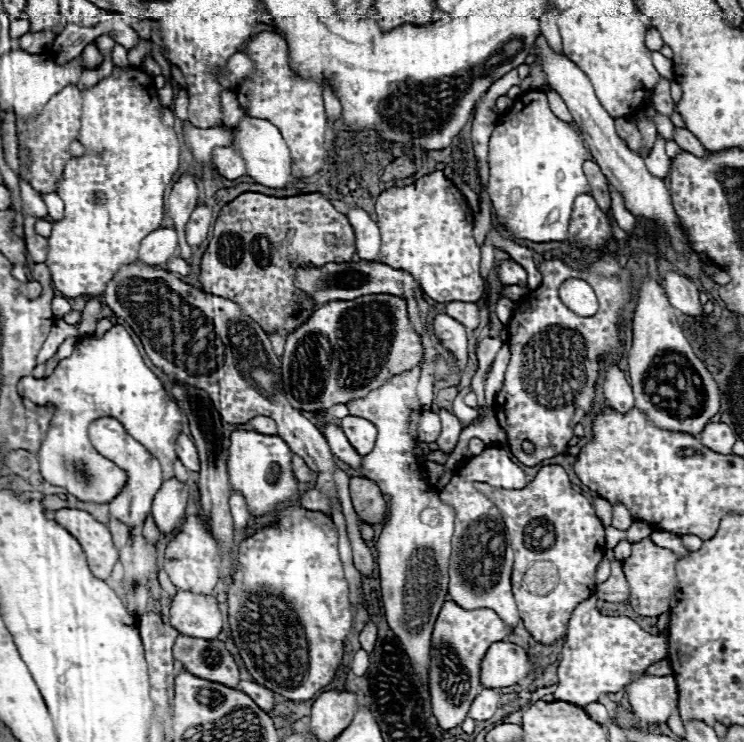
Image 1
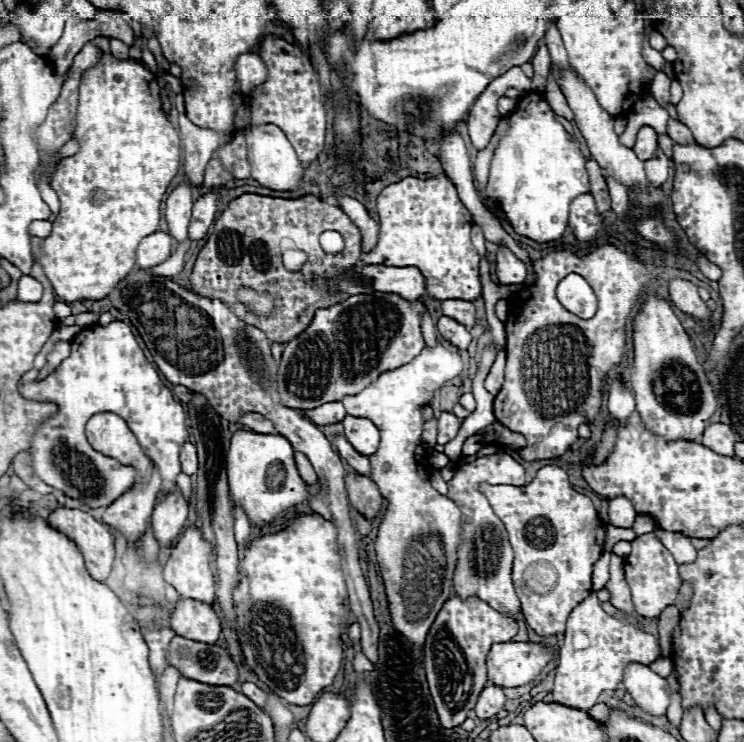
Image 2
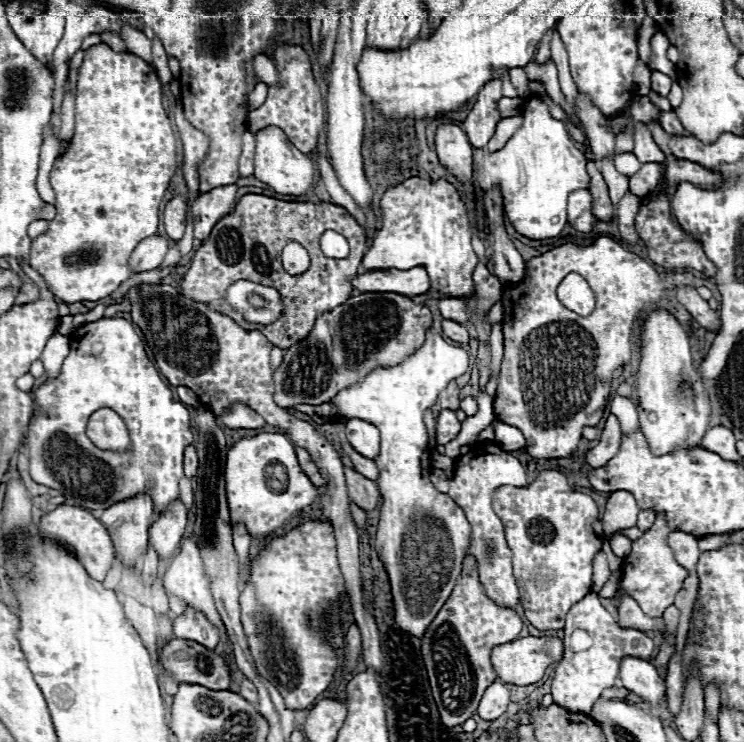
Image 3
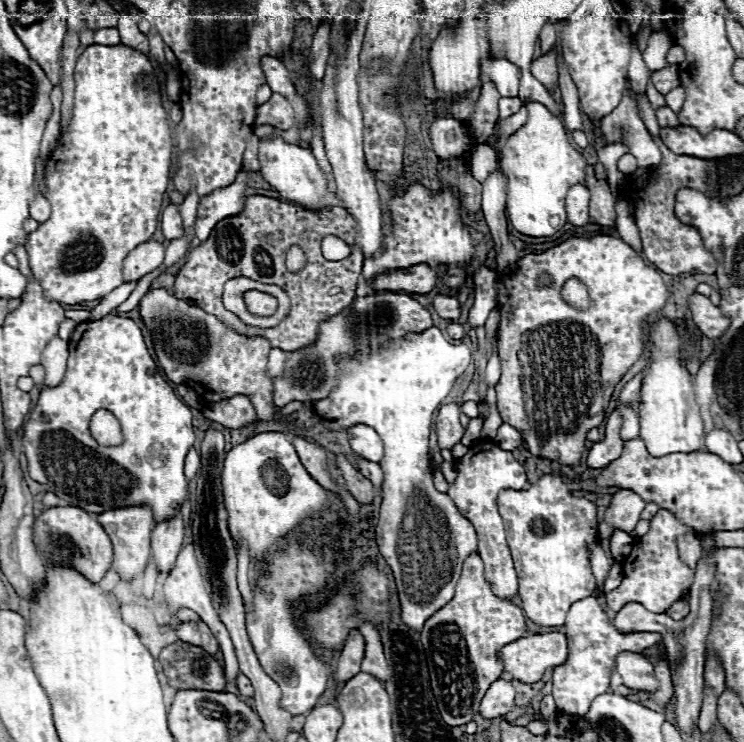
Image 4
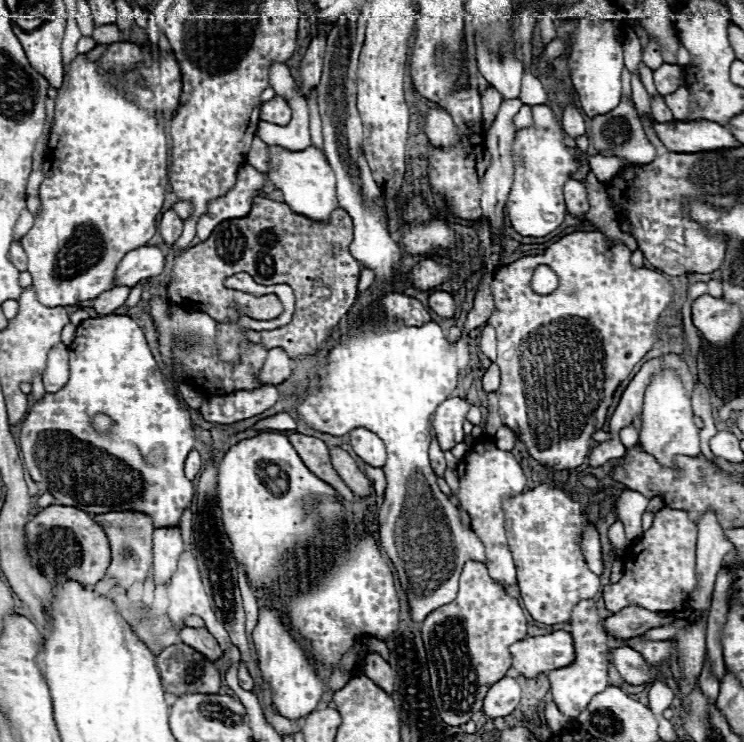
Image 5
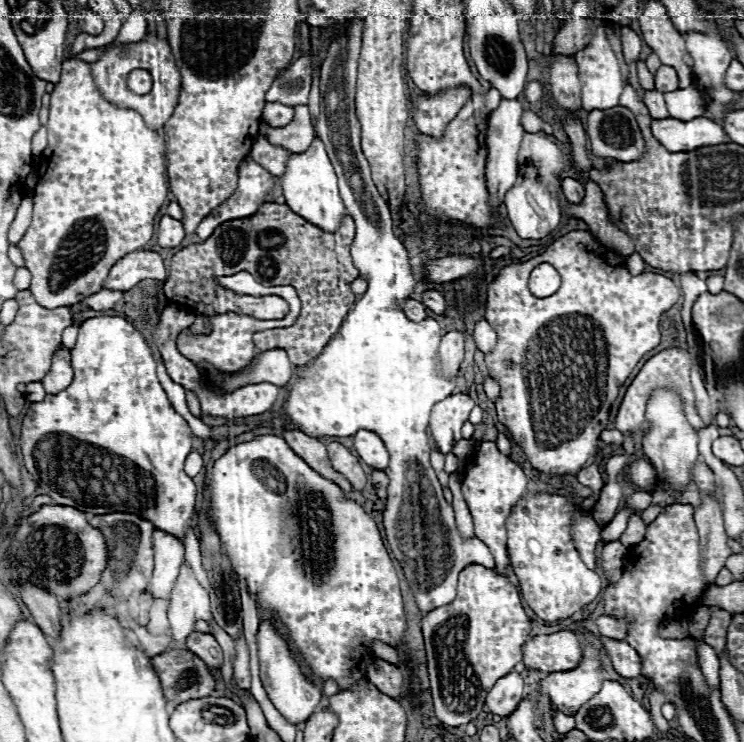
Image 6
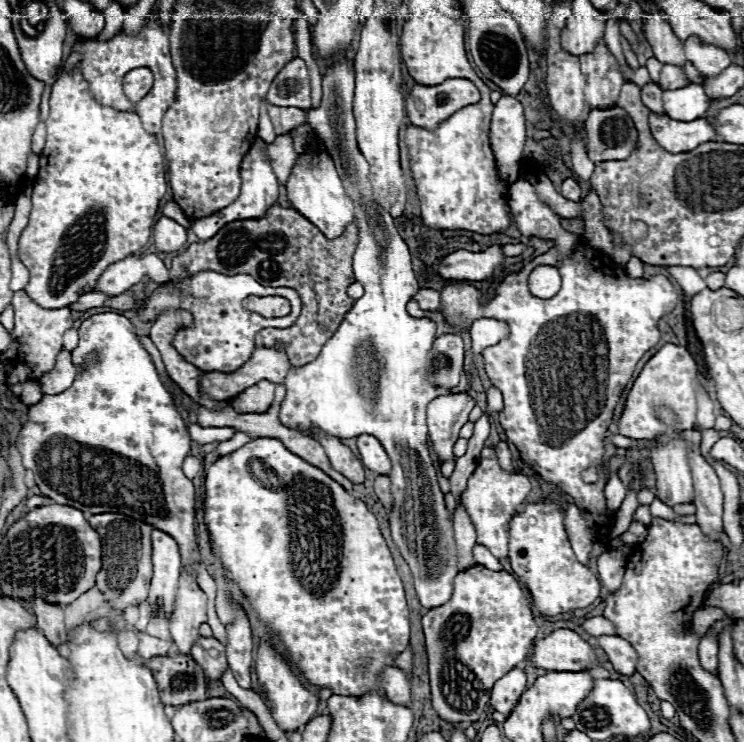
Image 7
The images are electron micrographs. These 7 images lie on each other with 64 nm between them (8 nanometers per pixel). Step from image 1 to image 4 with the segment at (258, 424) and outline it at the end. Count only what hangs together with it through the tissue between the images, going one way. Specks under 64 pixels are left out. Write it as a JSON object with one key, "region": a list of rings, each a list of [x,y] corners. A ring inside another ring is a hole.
{"region":[[[232,396],[202,408],[202,414],[226,428],[240,428],[256,422],[256,408],[248,396]]]}

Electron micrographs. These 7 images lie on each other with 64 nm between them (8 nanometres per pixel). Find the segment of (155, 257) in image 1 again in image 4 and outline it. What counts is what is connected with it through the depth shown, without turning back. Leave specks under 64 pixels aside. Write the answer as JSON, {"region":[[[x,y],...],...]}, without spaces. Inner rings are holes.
{"region":[[[148,240],[148,242],[136,246],[124,258],[124,266],[122,266],[124,282],[140,280],[142,276],[146,276],[146,274],[154,272],[156,268],[160,268],[162,262],[164,262],[164,244],[162,242]]]}

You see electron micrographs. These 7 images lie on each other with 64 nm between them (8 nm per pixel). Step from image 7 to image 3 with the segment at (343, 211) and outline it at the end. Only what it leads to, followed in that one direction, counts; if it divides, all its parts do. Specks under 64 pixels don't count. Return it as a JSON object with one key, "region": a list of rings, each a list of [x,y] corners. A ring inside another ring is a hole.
{"region":[[[268,126],[256,132],[256,160],[254,160],[254,176],[272,186],[278,194],[292,194],[302,201],[312,202],[330,202],[334,203],[326,188],[321,183],[321,178],[317,170],[315,170],[314,162],[310,156],[306,156],[304,152],[300,152],[288,138],[286,134],[276,128],[276,126]],[[316,186],[315,195],[308,197],[311,190]]]}

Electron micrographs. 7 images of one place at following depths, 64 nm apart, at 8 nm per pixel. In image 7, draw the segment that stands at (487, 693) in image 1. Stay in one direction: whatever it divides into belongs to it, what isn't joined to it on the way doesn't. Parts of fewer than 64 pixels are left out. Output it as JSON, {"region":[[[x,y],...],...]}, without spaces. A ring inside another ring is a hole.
{"region":[[[518,666],[504,674],[490,690],[490,706],[496,712],[510,714],[526,688],[526,674]]]}

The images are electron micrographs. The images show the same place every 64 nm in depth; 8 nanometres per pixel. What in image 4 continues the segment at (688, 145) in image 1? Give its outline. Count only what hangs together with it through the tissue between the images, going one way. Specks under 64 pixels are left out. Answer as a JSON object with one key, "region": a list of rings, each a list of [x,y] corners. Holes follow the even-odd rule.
{"region":[[[660,106],[660,108],[656,108],[656,118],[658,118],[658,124],[660,126],[678,126],[680,122],[678,122],[678,116],[668,108],[668,106]]]}

